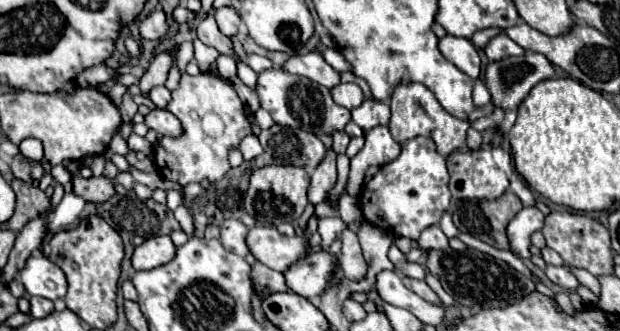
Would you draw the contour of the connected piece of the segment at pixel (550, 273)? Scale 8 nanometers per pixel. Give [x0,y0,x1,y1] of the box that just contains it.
[546,266,580,290]

